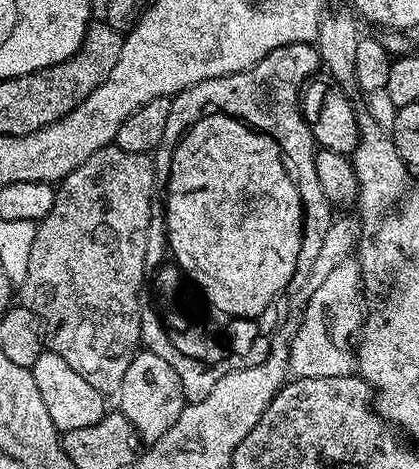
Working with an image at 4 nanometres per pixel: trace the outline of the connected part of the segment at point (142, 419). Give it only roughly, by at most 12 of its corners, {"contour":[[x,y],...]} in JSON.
{"contour":[[138,350],[123,373],[121,414],[145,445],[187,402],[175,369]]}

